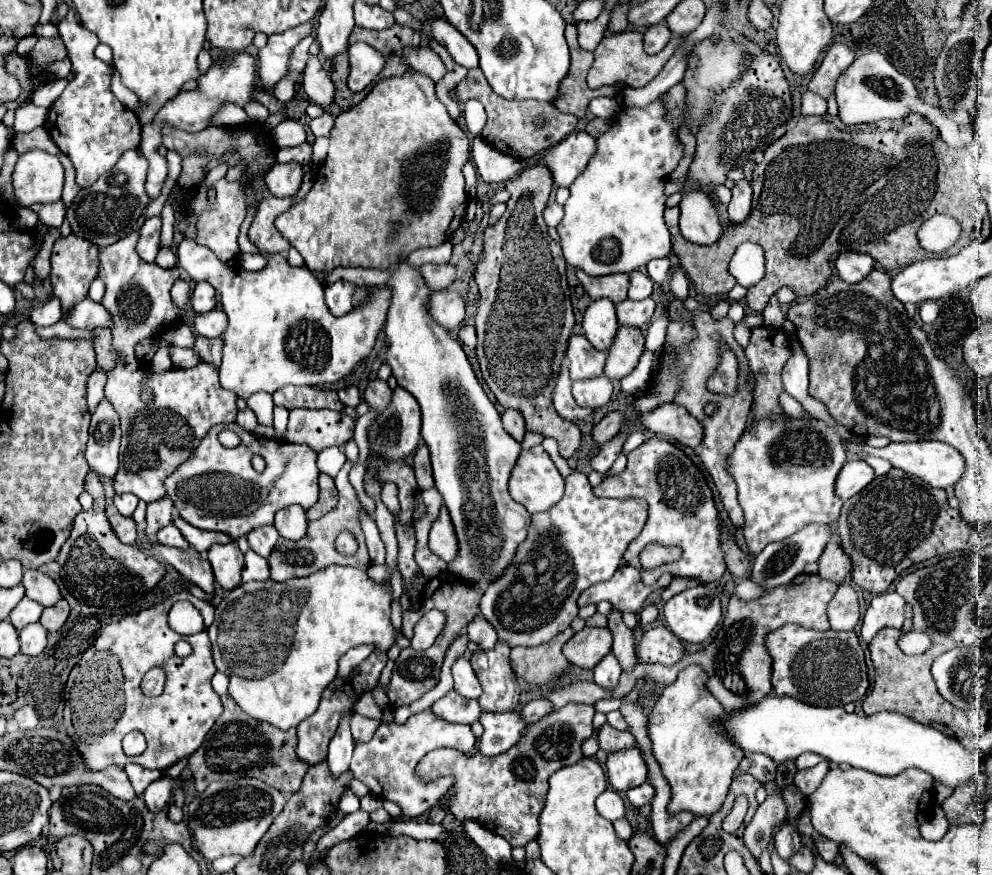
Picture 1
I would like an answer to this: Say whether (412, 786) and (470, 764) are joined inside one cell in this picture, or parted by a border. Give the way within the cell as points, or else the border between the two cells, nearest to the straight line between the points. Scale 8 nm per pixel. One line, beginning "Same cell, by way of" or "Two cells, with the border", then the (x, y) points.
Two cells, with the border (438, 776), (445, 775), (453, 779), (451, 791)

